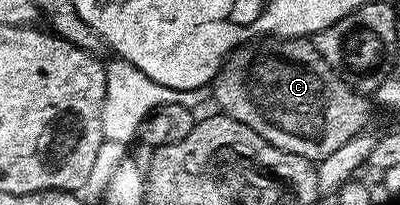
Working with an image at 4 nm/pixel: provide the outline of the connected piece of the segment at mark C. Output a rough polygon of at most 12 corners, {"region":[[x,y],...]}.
{"region":[[310,38],[236,47],[220,112],[318,161],[371,107]]}

